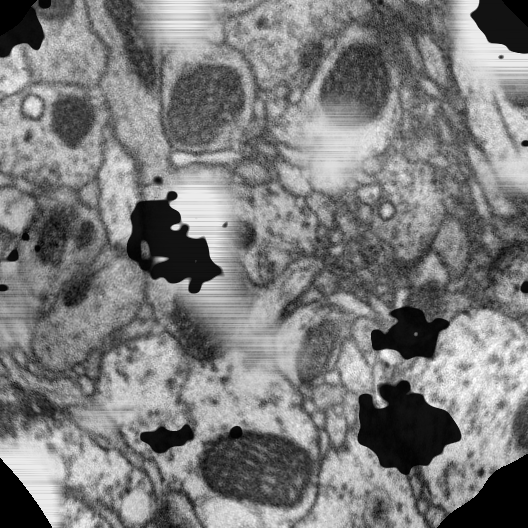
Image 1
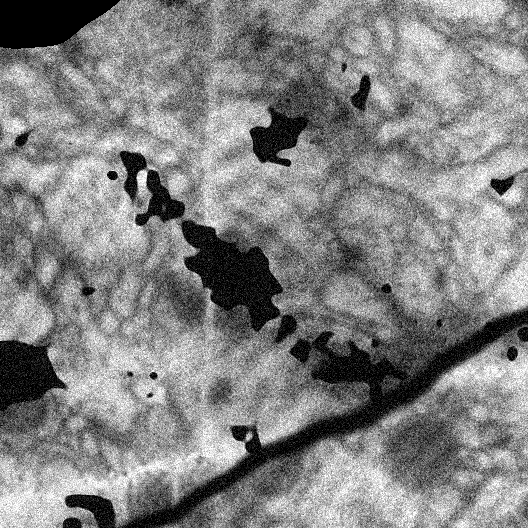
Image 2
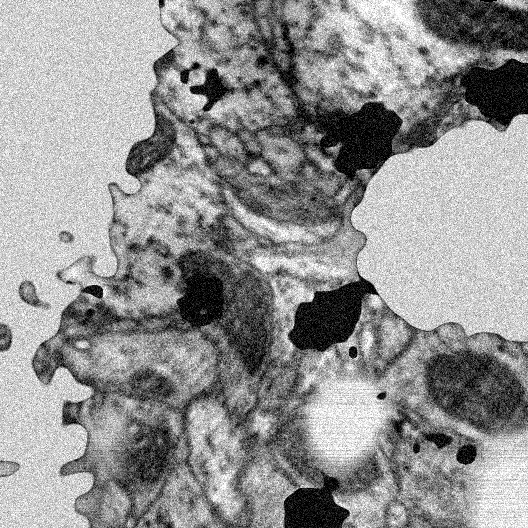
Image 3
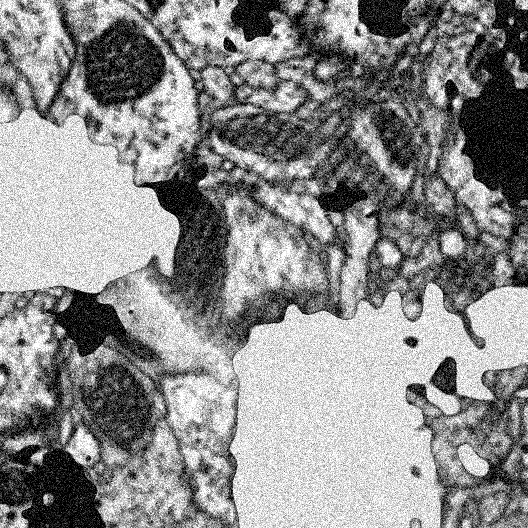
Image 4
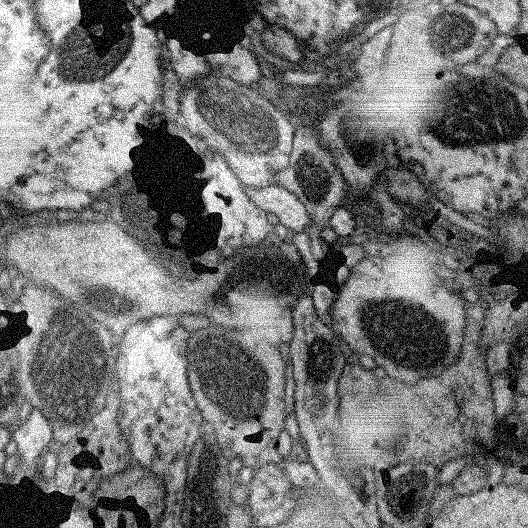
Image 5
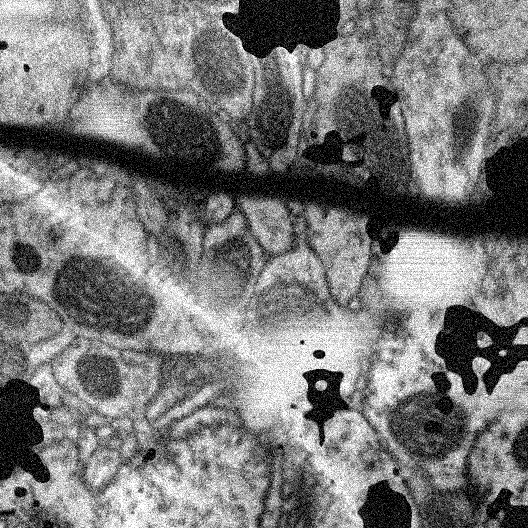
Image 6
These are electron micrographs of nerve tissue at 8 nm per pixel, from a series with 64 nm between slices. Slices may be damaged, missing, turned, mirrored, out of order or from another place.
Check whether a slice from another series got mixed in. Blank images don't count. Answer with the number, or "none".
2

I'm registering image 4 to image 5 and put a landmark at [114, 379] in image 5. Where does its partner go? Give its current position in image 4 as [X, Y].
[161, 424]

